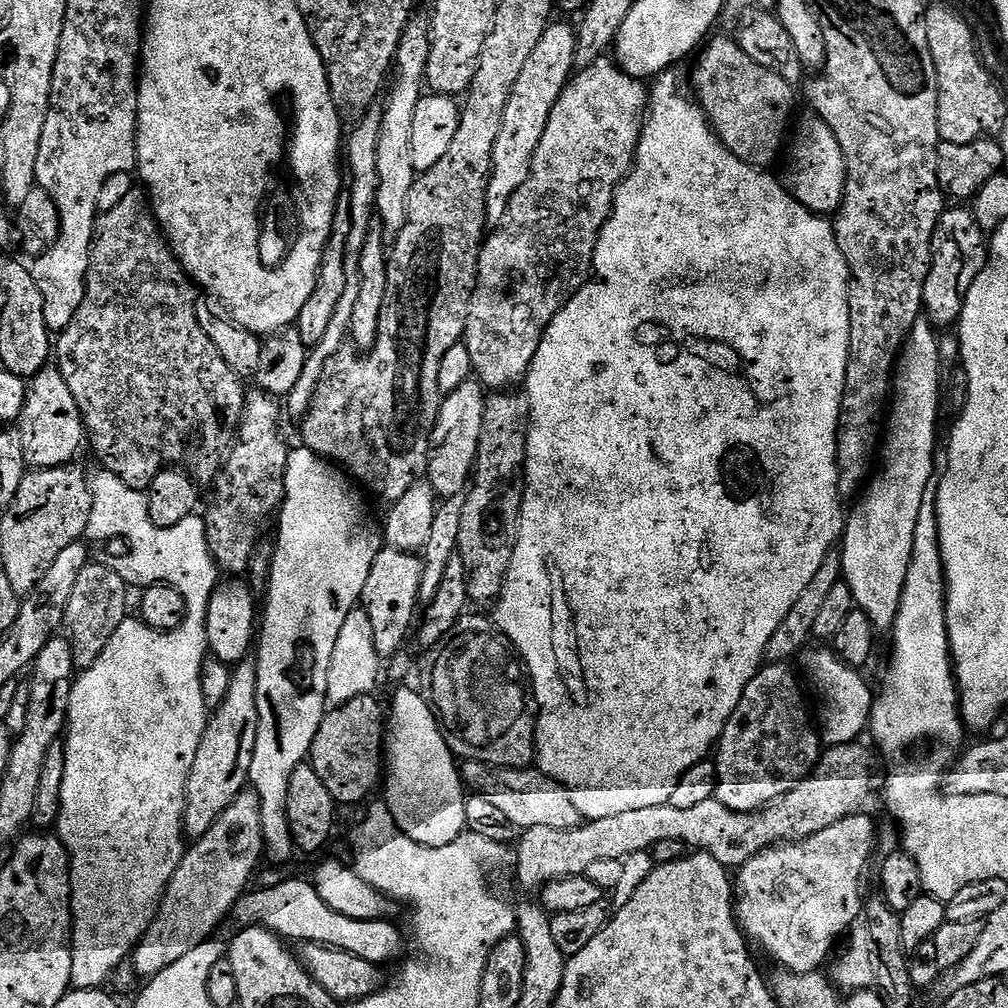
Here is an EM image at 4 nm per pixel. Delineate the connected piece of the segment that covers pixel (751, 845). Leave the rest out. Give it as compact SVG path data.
M860 742L843 744L821 751L819 762L807 778L794 790L782 794L760 812L735 812L730 810L730 806L722 806L722 802L713 798L687 810L678 810L678 806L671 802L642 810L629 810L627 814L617 814L614 818L589 820L570 830L550 830L550 826L525 828L519 833L518 843L514 848L516 876L520 879L522 887L539 890L555 880L585 875L590 866L594 866L594 862L603 862L605 858L625 861L629 856L649 852L658 842L665 841L682 842L689 849L710 854L723 868L739 870L746 862L750 862L750 858L762 854L768 848L777 848L780 844L796 844L834 826L834 822L842 822L842 818L857 815L863 809L860 807L867 802L868 795L872 792L873 749L863 748L862 745Z

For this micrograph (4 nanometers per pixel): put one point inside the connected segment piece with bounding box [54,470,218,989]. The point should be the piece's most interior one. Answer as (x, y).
(135, 718)

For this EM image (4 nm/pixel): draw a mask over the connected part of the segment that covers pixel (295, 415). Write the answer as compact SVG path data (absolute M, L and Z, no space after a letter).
M369 114L355 125L356 128L347 133L346 136L346 168L352 171L352 193L346 196L352 215L350 234L346 242L346 254L344 265L346 266L346 294L342 294L342 299L338 302L338 310L334 310L334 318L330 326L326 329L326 335L322 337L322 342L311 349L308 354L308 361L302 370L302 375L298 378L294 390L286 398L286 416L295 422L303 421L307 416L310 406L316 397L316 391L320 389L320 383L324 381L330 365L341 355L340 347L344 340L350 336L350 318L354 318L354 306L358 303L358 286L360 285L360 255L366 246L366 238L369 230L374 227L377 219L376 199L378 198L378 140L380 138L380 116Z

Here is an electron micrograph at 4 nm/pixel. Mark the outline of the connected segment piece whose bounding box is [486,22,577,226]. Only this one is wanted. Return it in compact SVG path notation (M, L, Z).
M549 23L538 46L534 46L534 54L530 54L522 74L518 74L518 82L514 82L514 90L510 90L510 102L506 102L502 130L498 132L498 142L495 143L492 177L486 200L488 222L492 226L504 223L510 198L518 194L518 186L522 186L530 174L534 150L538 150L538 142L542 142L542 134L546 134L546 122L550 122L550 110L554 110L554 102L558 102L574 75L577 29L573 25L571 28L568 24L556 23Z

